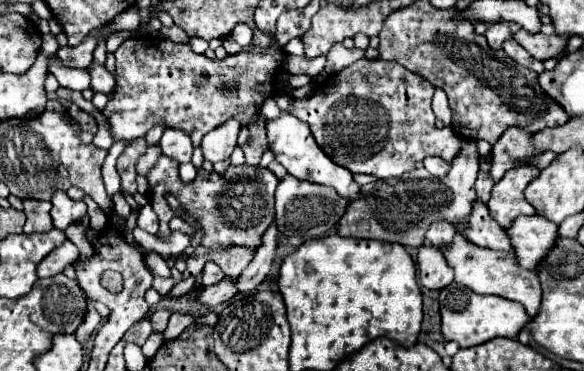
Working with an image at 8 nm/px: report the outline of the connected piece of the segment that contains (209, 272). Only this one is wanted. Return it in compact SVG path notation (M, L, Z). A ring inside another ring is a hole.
M207 262L205 268L203 268L203 274L201 274L201 284L203 286L211 286L211 284L217 284L225 278L223 270L215 264L215 262Z

